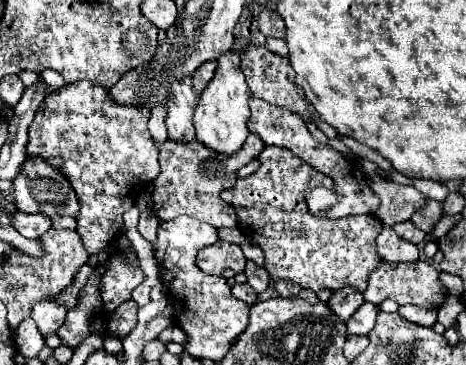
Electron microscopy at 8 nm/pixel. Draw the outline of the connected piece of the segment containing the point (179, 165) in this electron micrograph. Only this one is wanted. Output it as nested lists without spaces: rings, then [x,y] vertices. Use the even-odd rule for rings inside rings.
[[[249,136],[237,152],[237,156],[217,156],[215,152],[209,152],[199,140],[191,140],[189,144],[177,144],[173,140],[163,142],[159,148],[159,162],[161,162],[161,174],[155,180],[153,190],[153,208],[155,216],[159,220],[171,220],[175,216],[191,216],[201,222],[211,224],[213,228],[233,228],[237,226],[237,212],[225,204],[219,194],[227,188],[233,188],[237,180],[237,170],[249,164],[253,158],[261,154],[265,146],[261,144],[259,136]]]

